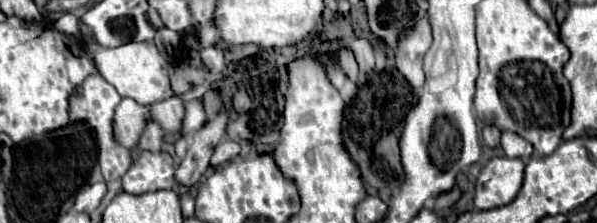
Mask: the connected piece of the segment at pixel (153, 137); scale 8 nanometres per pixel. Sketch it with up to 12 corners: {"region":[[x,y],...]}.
{"region":[[149,121],[139,139],[139,149],[161,147],[163,129]]}

